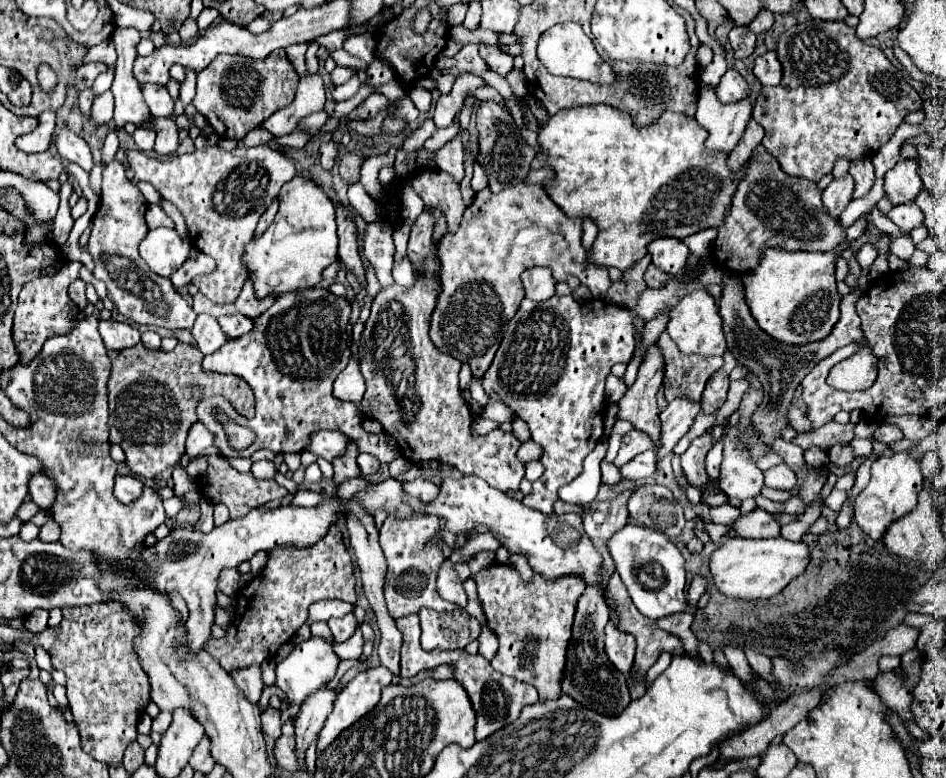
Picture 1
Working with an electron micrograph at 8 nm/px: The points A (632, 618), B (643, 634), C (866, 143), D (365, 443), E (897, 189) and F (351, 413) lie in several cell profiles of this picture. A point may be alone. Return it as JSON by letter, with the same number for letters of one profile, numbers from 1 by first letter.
{"A":1,"B":1,"C":2,"D":3,"E":4,"F":3}

